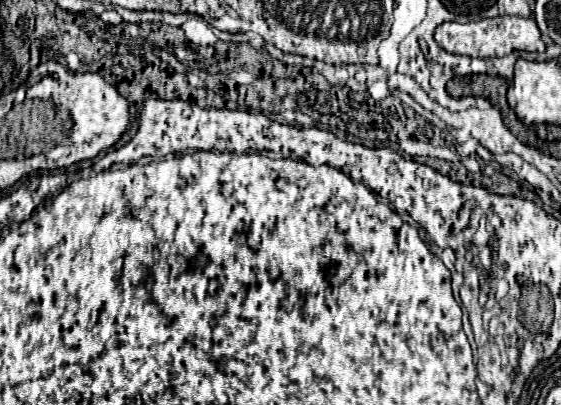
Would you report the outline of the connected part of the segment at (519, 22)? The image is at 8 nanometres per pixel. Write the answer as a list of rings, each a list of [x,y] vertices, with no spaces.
[[[495,17],[495,19],[481,19],[481,21],[471,21],[471,23],[443,23],[435,31],[435,41],[449,51],[457,55],[467,55],[467,57],[503,57],[509,55],[511,51],[545,51],[545,43],[541,39],[541,31],[533,19],[525,17]]]

